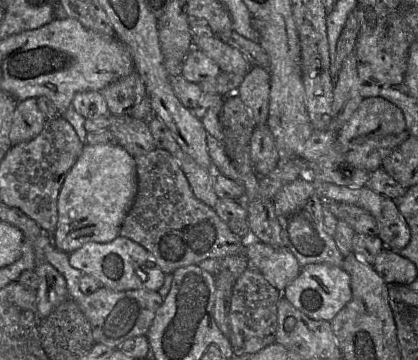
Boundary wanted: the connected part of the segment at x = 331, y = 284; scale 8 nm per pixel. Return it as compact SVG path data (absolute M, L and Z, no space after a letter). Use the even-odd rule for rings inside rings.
M308 264L282 291L282 297L313 320L331 321L352 298L350 276L342 268L330 264Z

